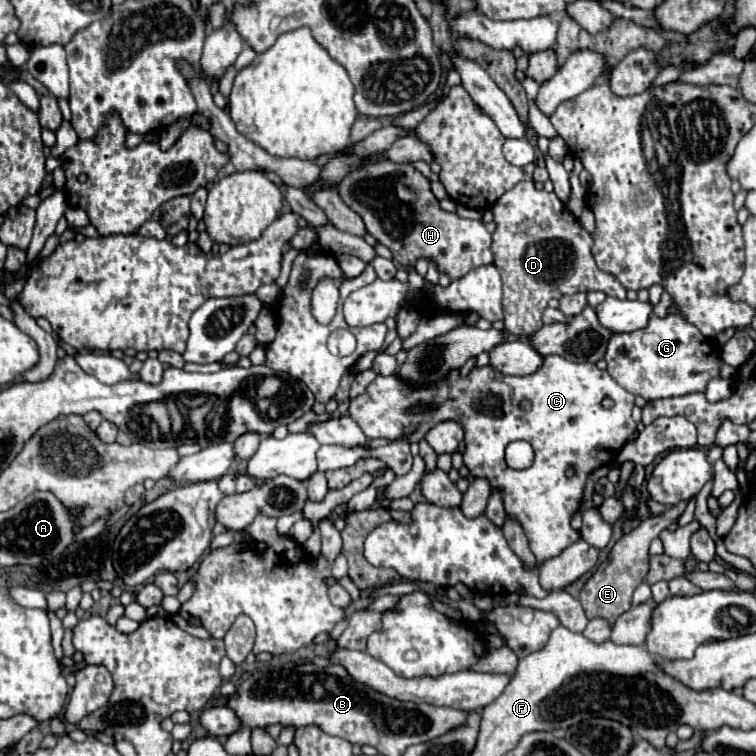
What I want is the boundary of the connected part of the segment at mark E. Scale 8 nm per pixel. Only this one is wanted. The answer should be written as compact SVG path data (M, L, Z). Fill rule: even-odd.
M681 502L677 506L671 506L665 514L661 514L657 518L643 520L637 528L633 528L629 534L623 534L621 540L617 540L617 544L609 552L607 566L605 568L599 566L597 572L585 582L585 586L579 594L579 602L581 602L589 620L591 618L605 618L613 626L615 620L631 608L631 596L649 572L649 544L651 544L651 540L657 538L663 528L669 528L669 524L675 522L683 514L685 506L687 506L687 502Z

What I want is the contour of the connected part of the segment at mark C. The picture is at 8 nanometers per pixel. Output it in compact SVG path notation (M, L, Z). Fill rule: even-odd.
M547 356L543 366L531 376L507 376L491 366L473 368L467 376L461 376L459 370L451 370L439 384L429 388L415 388L399 380L397 374L381 376L367 386L367 390L351 400L349 416L363 428L367 438L387 438L387 440L407 440L419 442L435 422L455 420L463 424L465 432L465 466L473 478L487 478L491 490L499 490L503 496L503 506L507 516L515 516L527 532L529 548L535 554L537 562L545 562L557 556L561 550L579 540L579 532L571 528L571 516L579 510L583 502L583 490L591 470L597 470L617 458L625 442L635 434L637 424L631 418L635 406L635 396L621 388L605 370L599 370L595 364L569 362L563 356ZM611 396L615 406L605 410L601 400ZM525 440L533 446L535 458L533 464L525 470L513 470L505 464L505 448L509 442ZM575 466L575 476L567 478L565 468Z

